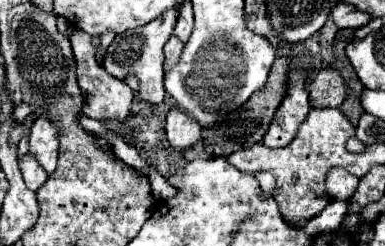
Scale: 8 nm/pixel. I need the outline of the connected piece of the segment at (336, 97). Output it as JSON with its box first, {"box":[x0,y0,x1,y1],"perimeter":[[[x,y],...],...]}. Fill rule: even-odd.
{"box":[309,68,345,108],"perimeter":[[[327,68],[317,72],[309,84],[309,104],[311,108],[339,108],[345,98],[345,84],[337,70]]]}

